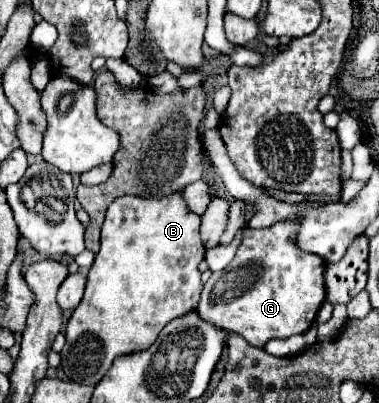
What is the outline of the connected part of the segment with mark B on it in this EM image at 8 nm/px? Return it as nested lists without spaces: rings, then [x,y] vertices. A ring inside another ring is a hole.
[[[182,192],[162,198],[120,196],[108,206],[102,226],[102,246],[88,272],[84,298],[68,320],[66,344],[60,352],[62,370],[70,380],[96,386],[116,356],[148,348],[172,318],[196,308],[202,292],[198,264],[204,260],[198,228],[200,216],[186,206]]]

